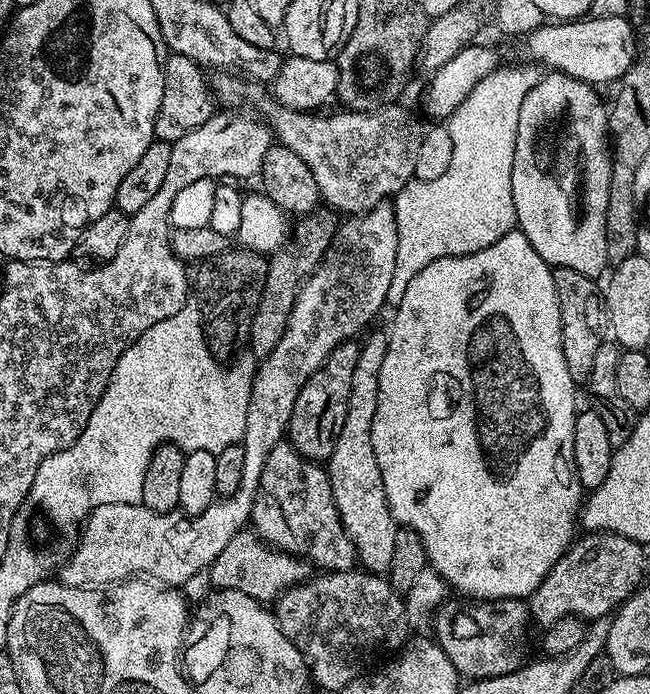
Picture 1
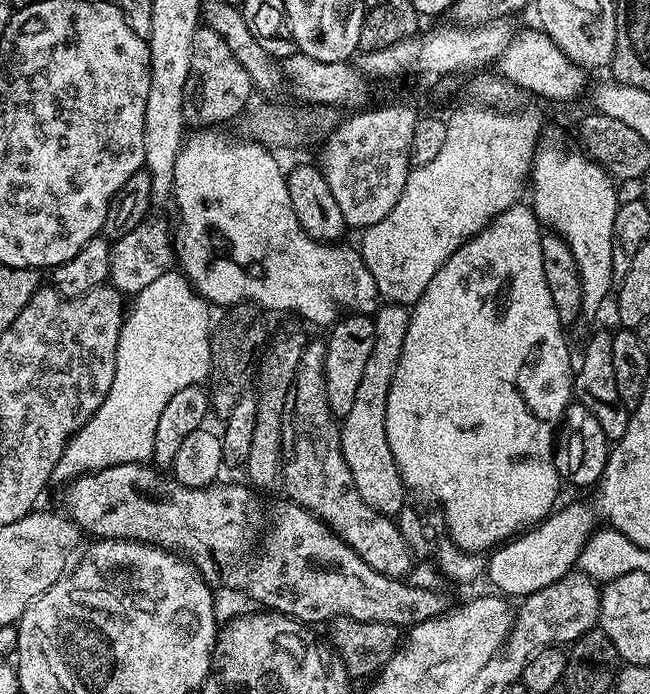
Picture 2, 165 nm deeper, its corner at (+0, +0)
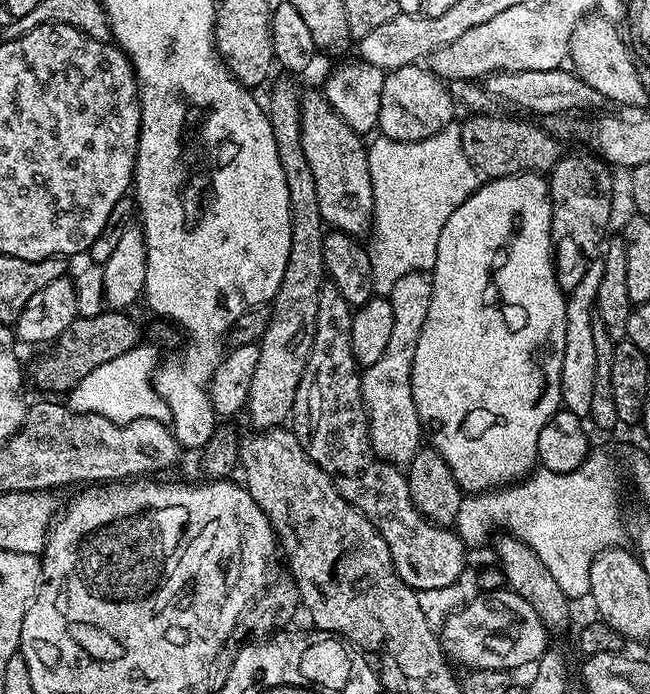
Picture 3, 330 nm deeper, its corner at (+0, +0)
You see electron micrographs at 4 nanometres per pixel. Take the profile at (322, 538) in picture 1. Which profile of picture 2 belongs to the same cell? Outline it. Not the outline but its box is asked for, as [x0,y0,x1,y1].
[280,339,414,578]

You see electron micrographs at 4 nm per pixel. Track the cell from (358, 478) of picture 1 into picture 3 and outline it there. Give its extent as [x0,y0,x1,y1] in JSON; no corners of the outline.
[360,273,432,466]

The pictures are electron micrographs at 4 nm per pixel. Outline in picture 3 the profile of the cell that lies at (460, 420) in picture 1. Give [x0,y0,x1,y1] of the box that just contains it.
[412,172,566,494]

